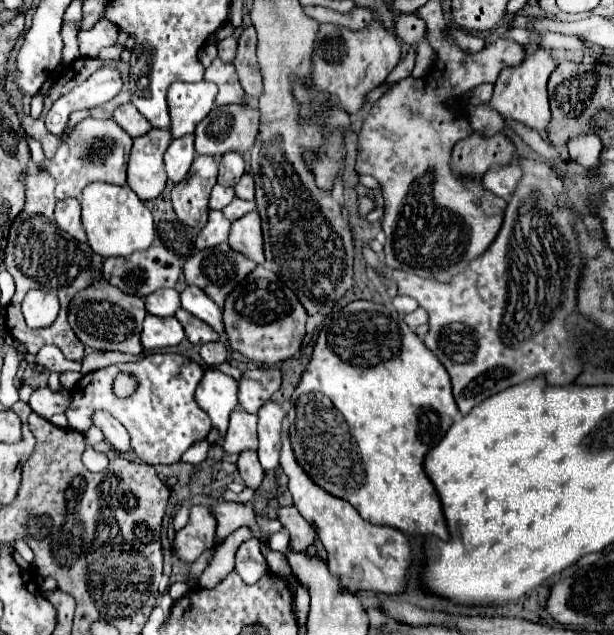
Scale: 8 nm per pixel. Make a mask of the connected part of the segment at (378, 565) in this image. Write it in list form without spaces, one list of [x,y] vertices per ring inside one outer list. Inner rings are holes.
[[[282,431],[282,449],[280,449],[280,467],[288,475],[290,493],[294,497],[294,507],[300,515],[316,527],[316,533],[328,553],[330,573],[338,577],[342,593],[358,591],[380,591],[380,593],[398,593],[404,589],[406,571],[410,565],[410,545],[406,537],[384,525],[372,525],[364,521],[350,503],[326,493],[322,487],[312,483],[306,471],[298,465],[288,431]]]

